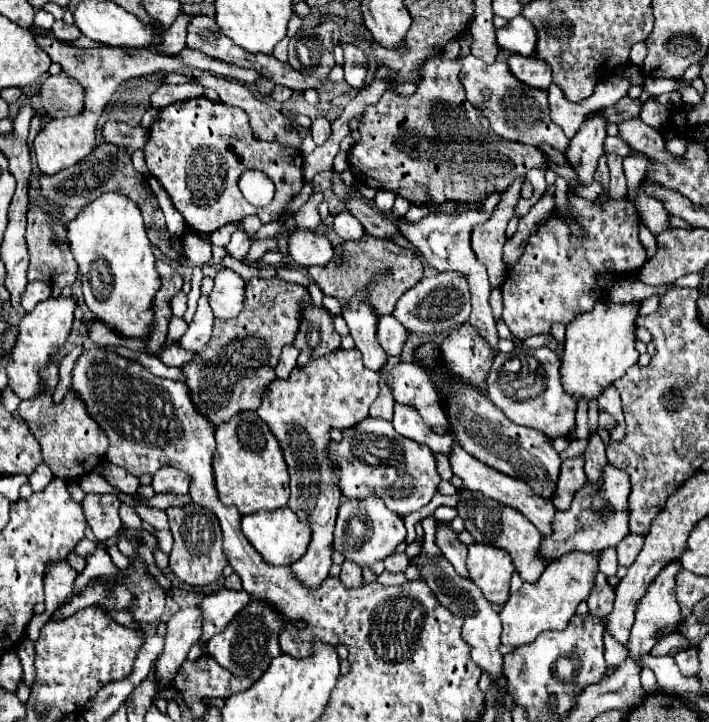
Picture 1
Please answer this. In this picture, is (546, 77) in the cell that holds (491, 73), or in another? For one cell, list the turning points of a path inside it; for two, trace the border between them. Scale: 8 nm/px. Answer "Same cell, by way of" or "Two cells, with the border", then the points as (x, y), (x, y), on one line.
Two cells, with the border (507, 62), (507, 65), (510, 67), (510, 72), (520, 82), (522, 82), (523, 85), (530, 86), (530, 88), (547, 91)

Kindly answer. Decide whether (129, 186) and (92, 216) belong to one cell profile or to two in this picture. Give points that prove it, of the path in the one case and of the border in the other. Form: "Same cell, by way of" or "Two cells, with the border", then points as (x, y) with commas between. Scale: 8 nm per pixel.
Two cells, with the border (73, 220), (82, 213), (86, 206), (89, 206), (96, 198), (103, 196), (105, 193), (121, 194), (123, 197), (134, 201), (135, 205), (138, 205)

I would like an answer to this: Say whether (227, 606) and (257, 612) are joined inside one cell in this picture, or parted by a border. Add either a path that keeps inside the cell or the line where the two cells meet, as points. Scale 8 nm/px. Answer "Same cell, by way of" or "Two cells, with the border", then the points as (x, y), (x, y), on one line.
Two cells, with the border (206, 645), (210, 638), (226, 630), (230, 622), (233, 622), (233, 619), (243, 609), (246, 609), (246, 606), (249, 606), (251, 599)

